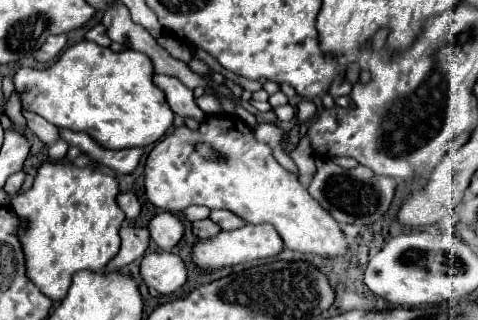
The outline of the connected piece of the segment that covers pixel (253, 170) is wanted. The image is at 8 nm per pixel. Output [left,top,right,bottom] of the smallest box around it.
[144,113,346,257]

